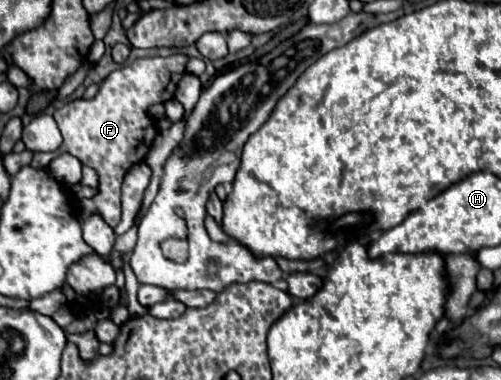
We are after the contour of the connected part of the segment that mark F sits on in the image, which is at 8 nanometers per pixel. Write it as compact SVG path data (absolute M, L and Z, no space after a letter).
M175 54L169 58L135 60L133 64L127 64L111 72L91 100L77 98L65 104L63 108L55 110L53 116L63 134L63 144L55 152L35 152L31 166L45 168L55 156L69 152L75 158L79 158L82 165L91 166L99 172L99 194L85 202L77 202L81 220L85 220L93 212L99 212L111 228L119 224L123 176L135 162L141 162L147 156L149 146L157 136L155 120L147 114L147 110L151 104L173 98L179 80L187 72L185 66L187 56L183 54Z

